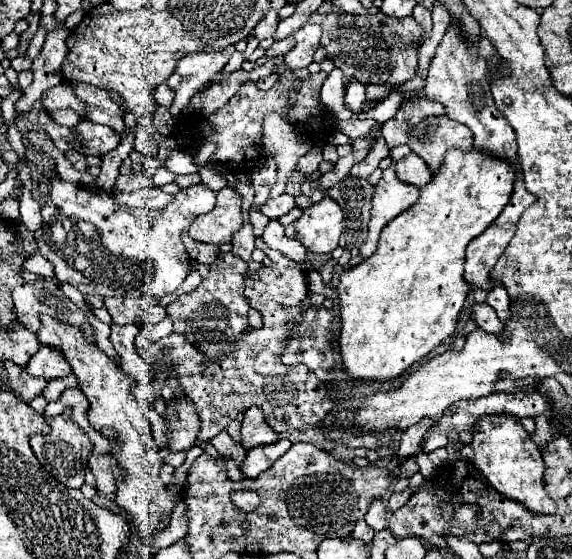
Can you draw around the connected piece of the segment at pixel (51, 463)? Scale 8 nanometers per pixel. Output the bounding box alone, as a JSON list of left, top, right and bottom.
[31,412,93,488]

